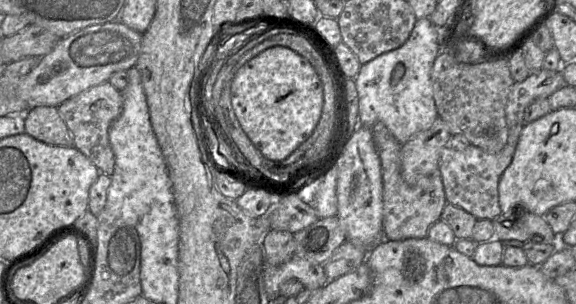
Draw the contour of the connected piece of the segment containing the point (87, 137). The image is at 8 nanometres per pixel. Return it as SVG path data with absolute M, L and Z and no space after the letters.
M109 81L93 86L73 96L58 106L72 137L73 146L89 158L100 173L111 176L115 168L115 157L109 142L109 129L123 108L122 93Z

